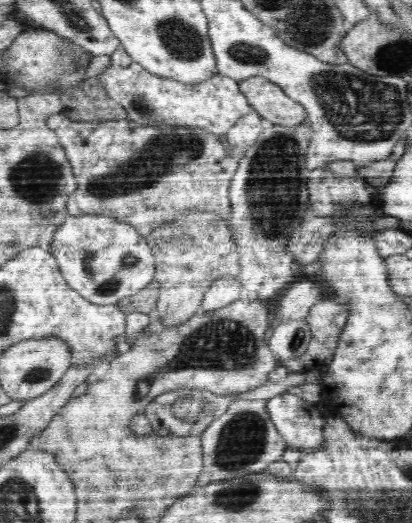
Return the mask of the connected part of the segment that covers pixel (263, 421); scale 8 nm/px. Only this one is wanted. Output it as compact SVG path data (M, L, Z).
M232 400L227 412L217 416L206 428L200 436L203 467L196 481L201 487L209 482L266 471L271 463L282 459L288 447L267 412L265 400Z

